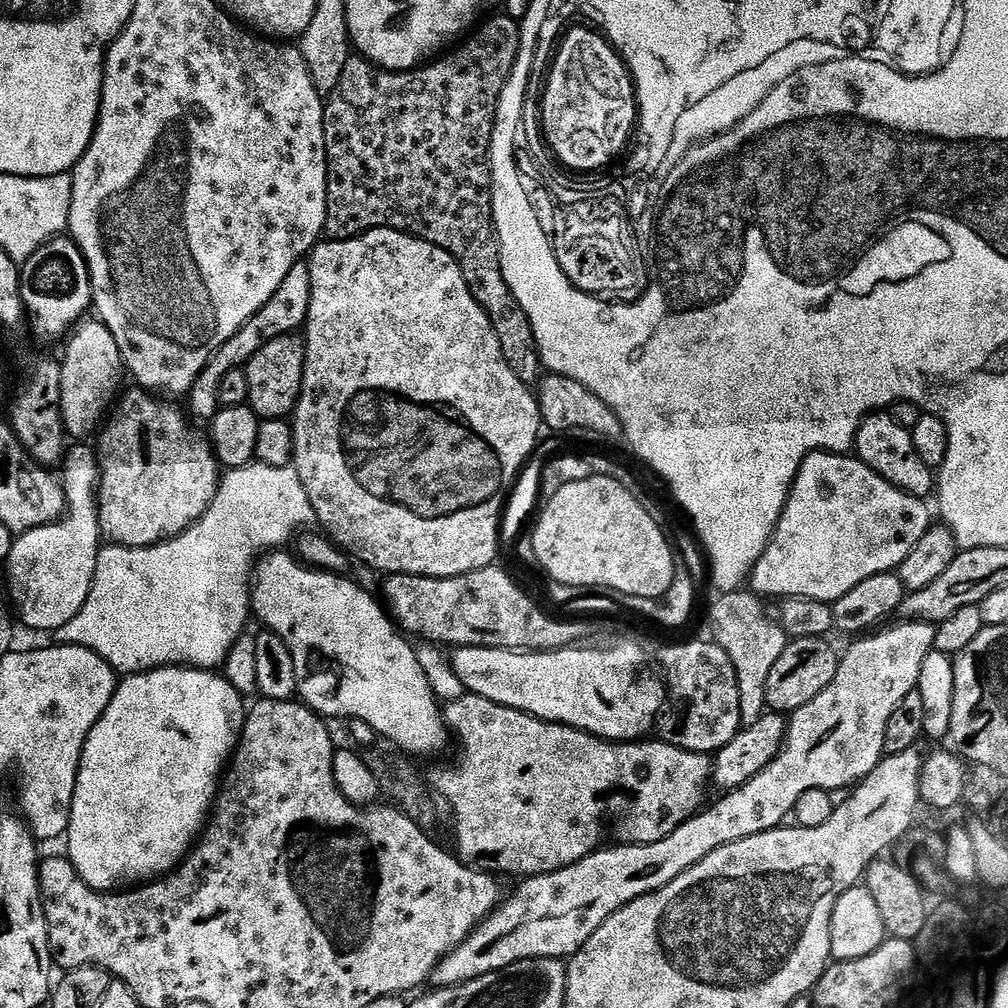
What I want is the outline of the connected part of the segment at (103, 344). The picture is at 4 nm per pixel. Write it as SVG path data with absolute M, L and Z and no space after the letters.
M88 319L79 321L71 329L65 339L64 356L60 358L60 415L65 433L76 440L85 439L96 426L99 427L117 395L120 374L124 372L120 351L109 328L99 319Z

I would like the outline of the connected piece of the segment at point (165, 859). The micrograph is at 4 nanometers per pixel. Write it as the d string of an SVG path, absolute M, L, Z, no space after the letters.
M187 666L150 668L125 675L117 683L104 713L98 717L96 724L88 731L88 737L84 740L84 748L80 751L80 765L76 768L76 783L72 785L72 805L68 811L66 856L71 860L80 878L91 888L95 888L97 892L115 892L127 889L129 886L143 885L171 872L188 855L206 823L206 817L209 815L218 791L218 781L233 755L234 737L238 732L236 715L240 712L240 700L242 700L241 693L236 691L233 684L229 684L219 671L207 668Z

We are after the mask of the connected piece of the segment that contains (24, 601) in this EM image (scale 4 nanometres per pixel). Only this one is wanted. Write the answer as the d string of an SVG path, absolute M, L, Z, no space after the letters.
M73 443L60 464L65 512L51 524L17 535L4 561L9 603L17 619L34 630L55 632L74 618L85 604L93 582L94 566L102 544L95 497L99 459L95 449L86 444Z

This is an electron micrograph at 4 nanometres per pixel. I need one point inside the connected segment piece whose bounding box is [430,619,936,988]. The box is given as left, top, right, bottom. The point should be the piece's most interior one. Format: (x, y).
(837, 739)

